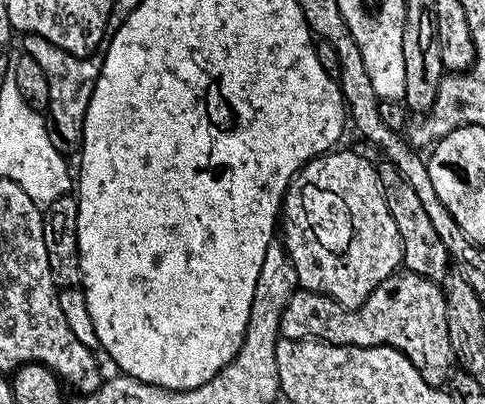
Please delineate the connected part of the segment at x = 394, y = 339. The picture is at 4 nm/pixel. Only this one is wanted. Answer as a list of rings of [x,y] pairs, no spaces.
[[[399,271],[384,279],[368,295],[368,299],[354,309],[336,304],[323,293],[313,293],[299,287],[292,299],[288,299],[284,315],[280,315],[278,335],[288,341],[313,339],[326,341],[330,345],[387,345],[403,353],[429,385],[439,387],[447,384],[456,365],[452,343],[448,339],[443,286],[409,271]]]

